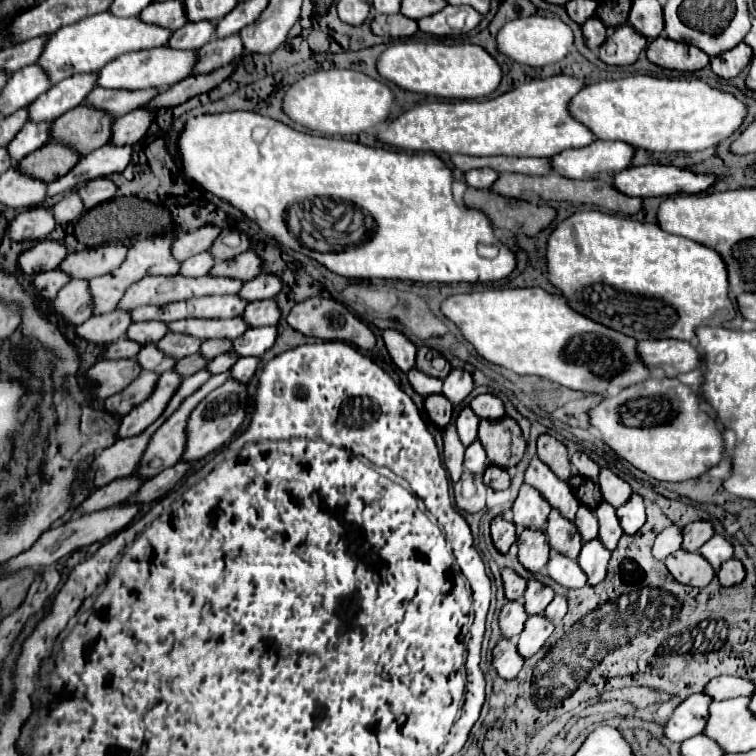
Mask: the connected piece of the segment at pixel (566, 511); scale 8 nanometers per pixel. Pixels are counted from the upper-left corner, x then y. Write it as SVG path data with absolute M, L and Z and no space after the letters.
M533 457L527 471L525 471L525 481L531 487L537 487L537 491L551 503L551 507L559 509L567 519L573 521L575 511L579 507L577 497L573 495L571 487L559 479L547 465L541 463L539 457Z

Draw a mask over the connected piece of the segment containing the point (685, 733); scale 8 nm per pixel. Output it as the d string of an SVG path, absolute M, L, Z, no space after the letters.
M695 693L689 699L685 699L675 709L675 713L669 719L669 723L665 725L665 735L671 741L683 743L685 739L689 739L693 735L703 733L703 729L707 727L711 701L713 699L707 693Z

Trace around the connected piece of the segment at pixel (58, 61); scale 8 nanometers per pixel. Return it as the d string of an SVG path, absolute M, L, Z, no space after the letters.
M103 11L99 15L85 17L77 23L71 23L59 31L55 31L47 43L45 51L39 57L39 65L49 73L49 79L53 83L71 77L73 73L89 73L99 71L105 63L115 59L117 55L123 55L127 51L141 51L151 47L161 47L169 41L171 29L161 25L143 23L139 17L115 17L111 11Z

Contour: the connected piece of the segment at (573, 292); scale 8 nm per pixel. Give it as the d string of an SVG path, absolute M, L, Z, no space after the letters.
M579 211L575 215L571 215L569 219L565 219L563 223L559 223L555 227L555 231L551 233L549 237L549 243L547 243L547 263L549 263L549 281L553 285L557 285L561 289L561 295L569 299L571 307L575 311L579 311L581 315L597 321L597 323L603 323L619 333L625 333L625 335L631 335L635 339L667 339L667 337L673 337L673 339L683 339L683 341L693 341L695 339L695 331L699 327L705 327L705 325L721 325L725 321L731 321L735 317L735 309L733 309L733 303L729 299L729 279L727 279L727 267L723 263L723 259L719 257L719 253L707 245L701 245L697 241L691 241L687 237L679 237L679 235L673 235L673 233L667 233L663 231L657 223L639 223L635 219L625 218L623 215L611 215L611 213L603 213L603 211Z

